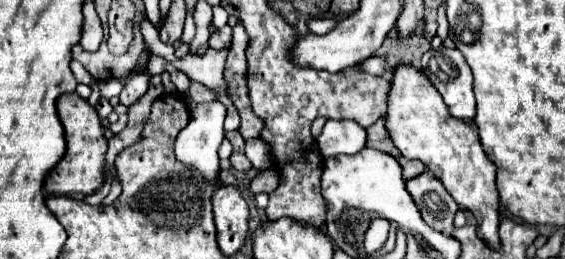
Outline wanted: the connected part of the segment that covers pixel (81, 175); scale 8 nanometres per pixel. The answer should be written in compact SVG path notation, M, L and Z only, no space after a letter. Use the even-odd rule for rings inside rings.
M63 94L57 100L59 118L65 128L67 138L67 152L63 160L57 164L57 168L47 176L45 180L45 192L63 192L67 194L95 194L105 184L105 152L107 152L107 140L103 134L103 126L99 120L97 110L79 94Z

